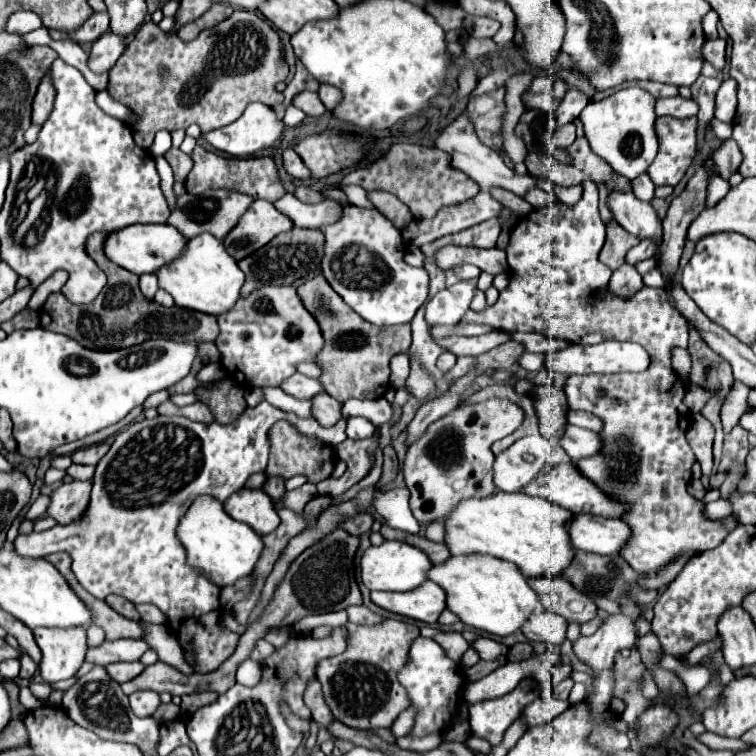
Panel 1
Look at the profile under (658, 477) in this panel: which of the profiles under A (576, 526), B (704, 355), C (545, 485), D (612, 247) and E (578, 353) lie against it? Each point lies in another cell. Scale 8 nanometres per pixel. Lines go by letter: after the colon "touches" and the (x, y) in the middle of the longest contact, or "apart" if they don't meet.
A: touches (628, 537)
B: touches (688, 336)
C: touches (596, 485)
D: touches (601, 250)
E: touches (618, 372)

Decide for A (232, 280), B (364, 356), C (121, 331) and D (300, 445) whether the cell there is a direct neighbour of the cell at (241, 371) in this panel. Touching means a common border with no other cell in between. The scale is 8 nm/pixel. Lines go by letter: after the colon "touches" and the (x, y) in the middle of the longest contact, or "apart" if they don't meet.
A: touches (231, 307)
B: touches (315, 321)
C: touches (218, 328)
D: apart

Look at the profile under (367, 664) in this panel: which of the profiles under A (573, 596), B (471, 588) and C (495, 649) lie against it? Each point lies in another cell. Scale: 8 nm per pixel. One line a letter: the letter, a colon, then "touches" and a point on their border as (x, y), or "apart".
A: apart
B: apart
C: apart

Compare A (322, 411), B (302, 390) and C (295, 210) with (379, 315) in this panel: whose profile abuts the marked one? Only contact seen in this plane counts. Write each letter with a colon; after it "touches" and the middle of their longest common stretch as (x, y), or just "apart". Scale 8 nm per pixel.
A: apart
B: apart
C: touches (335, 220)

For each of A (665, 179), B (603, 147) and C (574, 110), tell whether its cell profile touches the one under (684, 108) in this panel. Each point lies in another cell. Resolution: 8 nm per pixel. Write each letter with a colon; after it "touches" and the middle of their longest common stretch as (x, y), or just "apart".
A: touches (676, 117)
B: touches (654, 109)
C: apart

